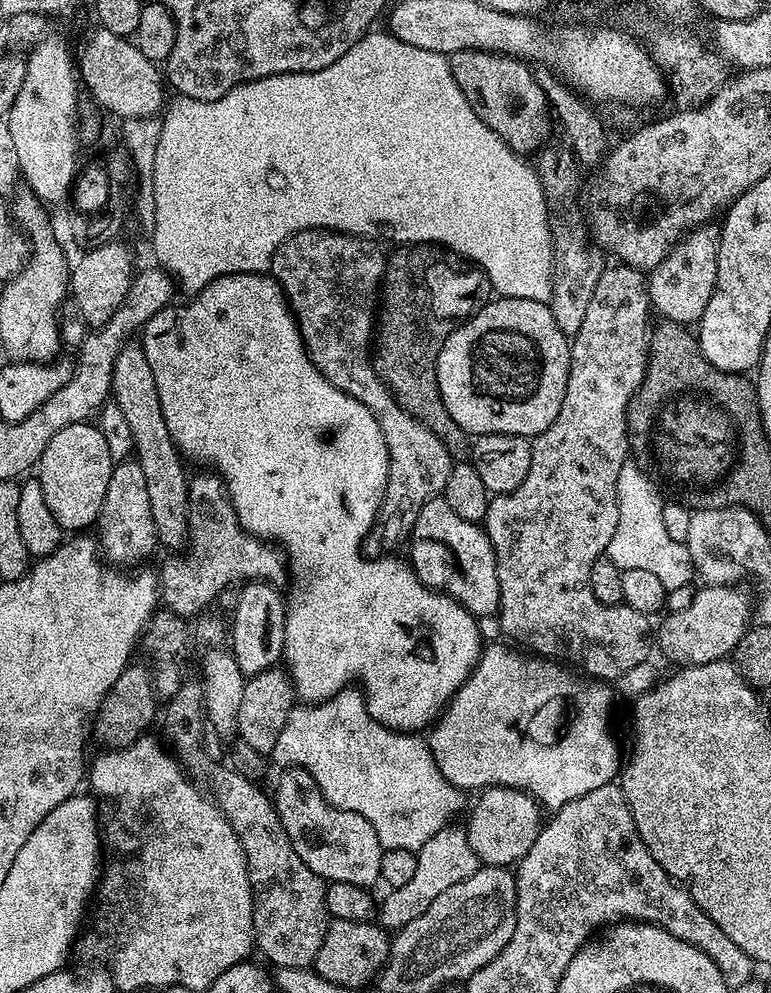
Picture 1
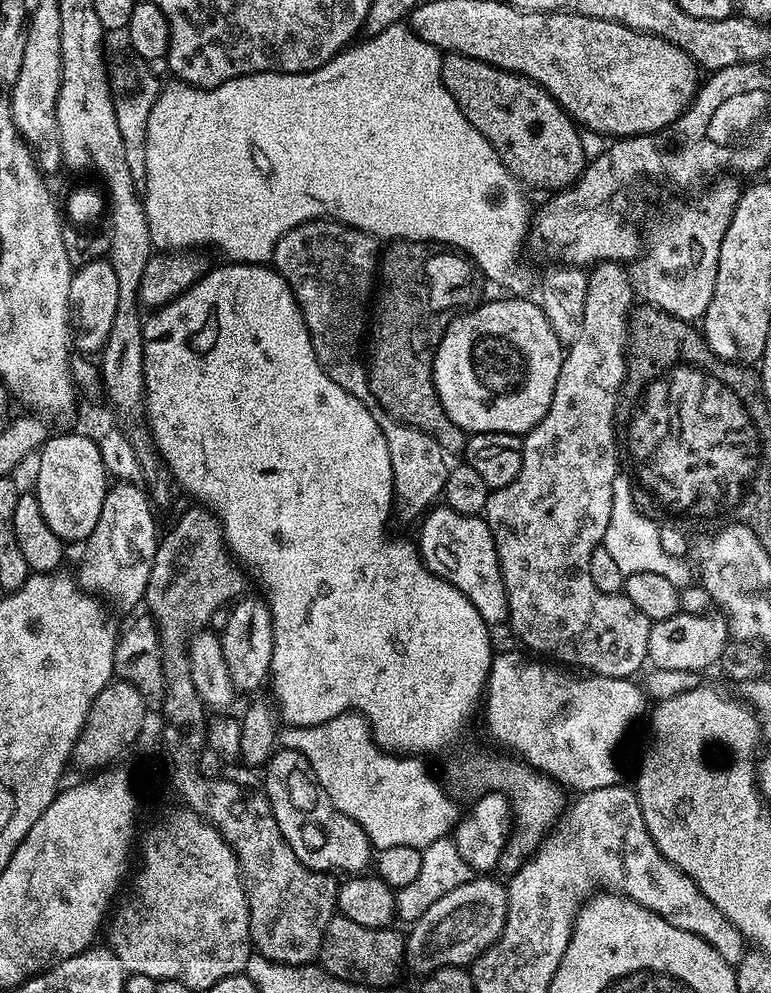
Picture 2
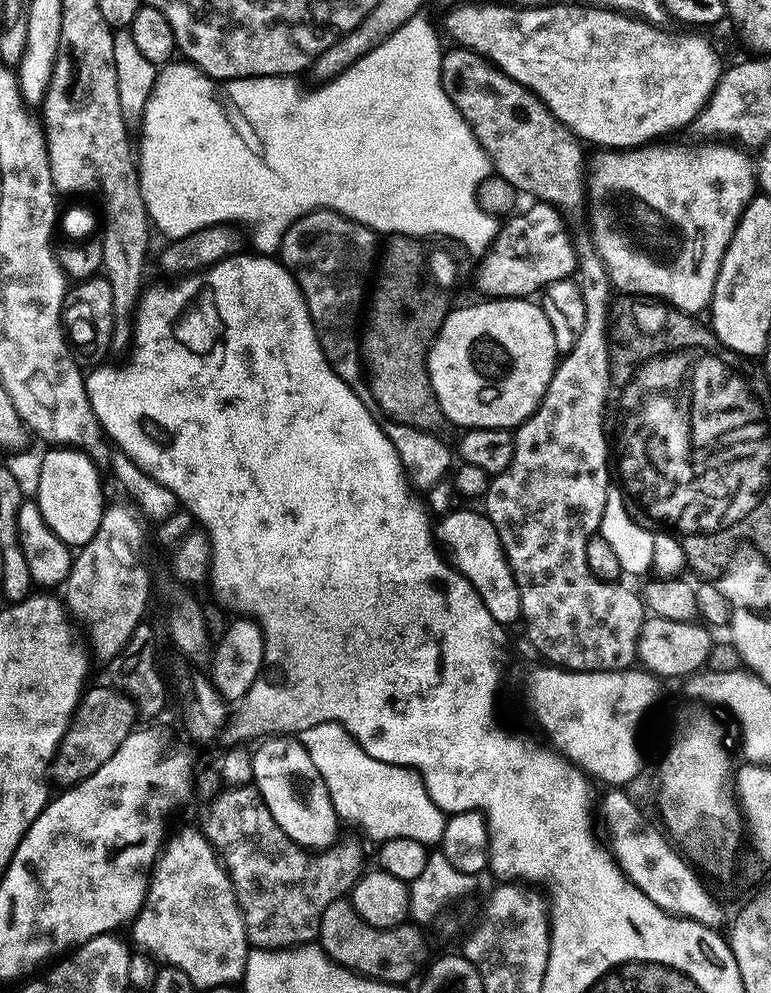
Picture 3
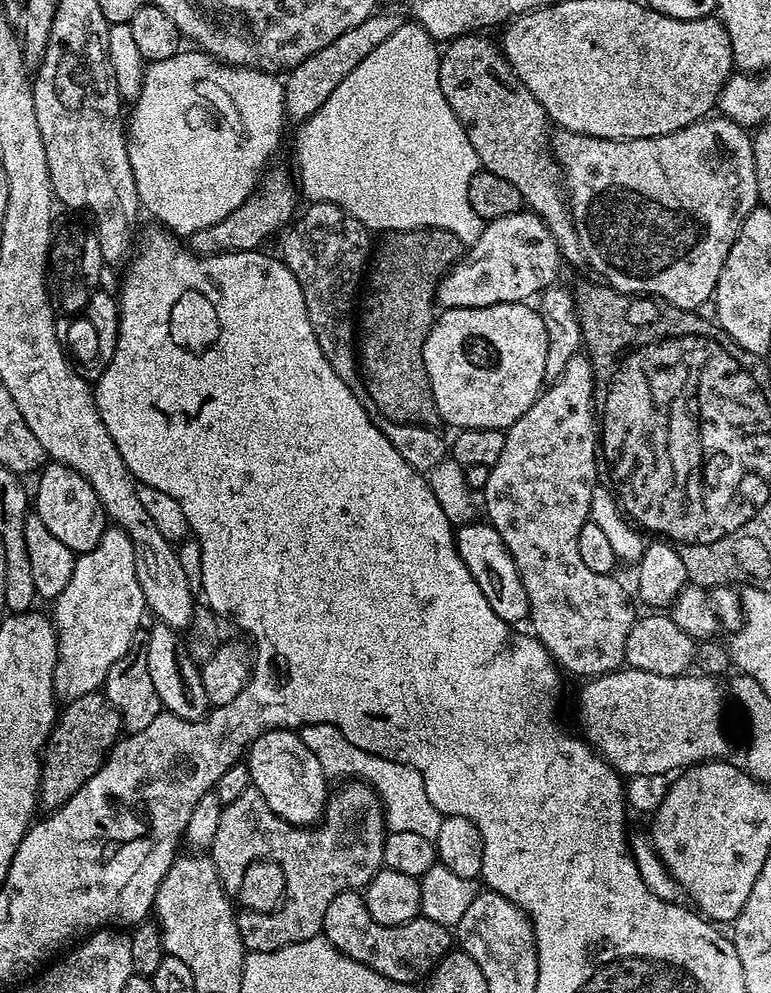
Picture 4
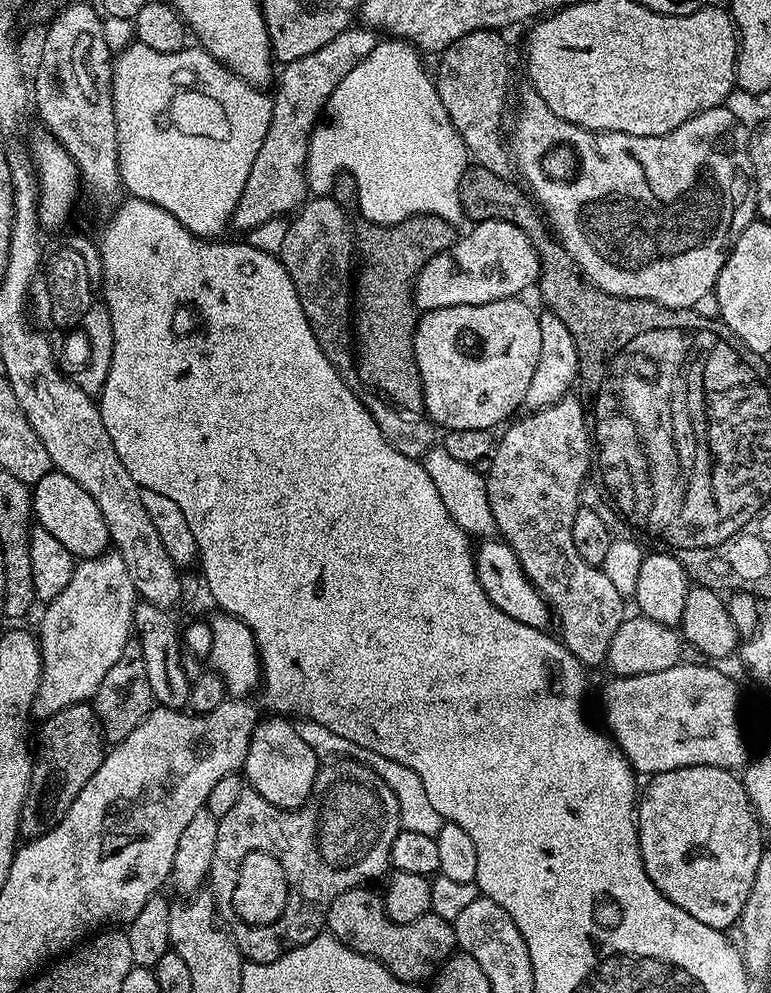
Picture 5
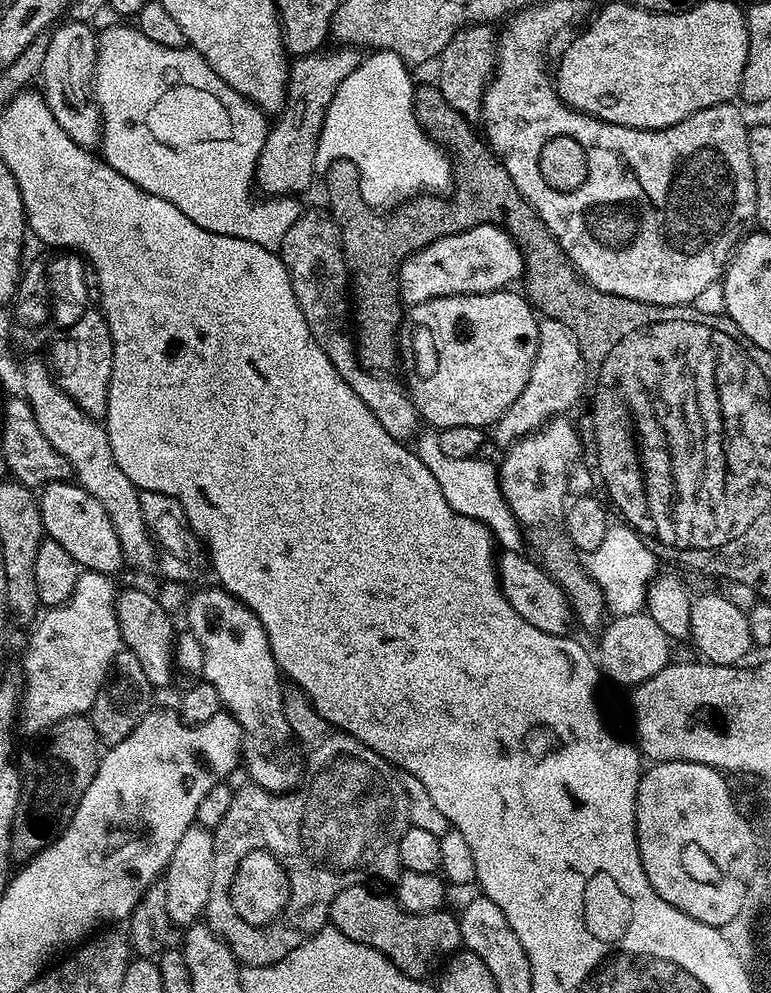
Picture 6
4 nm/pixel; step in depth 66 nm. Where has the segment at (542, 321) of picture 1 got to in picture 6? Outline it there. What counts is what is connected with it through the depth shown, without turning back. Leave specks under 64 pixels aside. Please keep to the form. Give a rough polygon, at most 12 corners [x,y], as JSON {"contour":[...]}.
{"contour":[[516,290],[415,305],[425,425],[487,429],[514,406],[540,320]]}

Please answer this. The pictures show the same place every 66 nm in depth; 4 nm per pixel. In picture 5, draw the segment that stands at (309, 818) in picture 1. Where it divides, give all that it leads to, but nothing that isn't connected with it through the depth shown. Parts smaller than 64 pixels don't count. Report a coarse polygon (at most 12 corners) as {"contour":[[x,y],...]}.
{"contour":[[291,719],[256,725],[247,787],[275,808],[301,808],[321,761]]}

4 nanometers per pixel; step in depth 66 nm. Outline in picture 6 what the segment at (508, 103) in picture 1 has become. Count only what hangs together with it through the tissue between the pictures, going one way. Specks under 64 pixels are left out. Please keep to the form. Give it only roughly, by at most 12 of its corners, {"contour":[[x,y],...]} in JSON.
{"contour":[[489,25],[459,28],[438,58],[442,98],[479,117],[496,67]]}

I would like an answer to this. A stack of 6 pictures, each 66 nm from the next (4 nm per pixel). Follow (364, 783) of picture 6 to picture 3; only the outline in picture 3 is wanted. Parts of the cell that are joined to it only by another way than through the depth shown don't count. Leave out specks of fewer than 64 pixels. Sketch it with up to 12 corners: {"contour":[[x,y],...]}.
{"contour":[[254,786],[211,797],[202,831],[253,949],[317,939],[364,852],[319,854]]}

